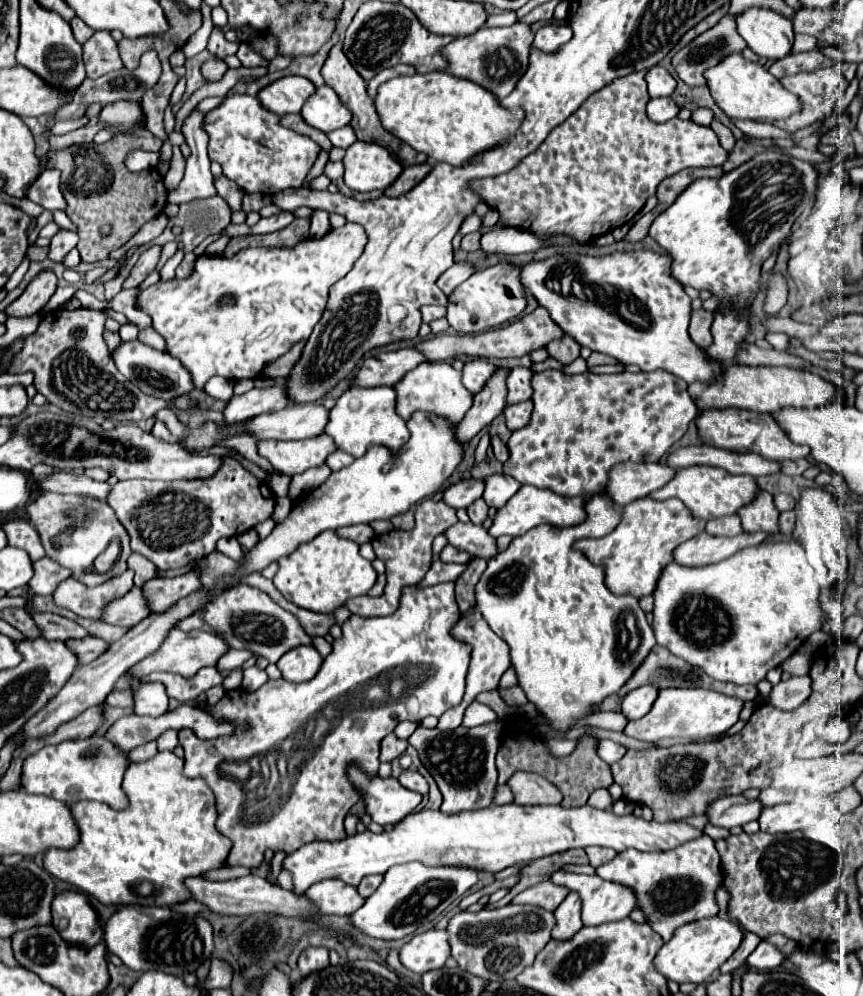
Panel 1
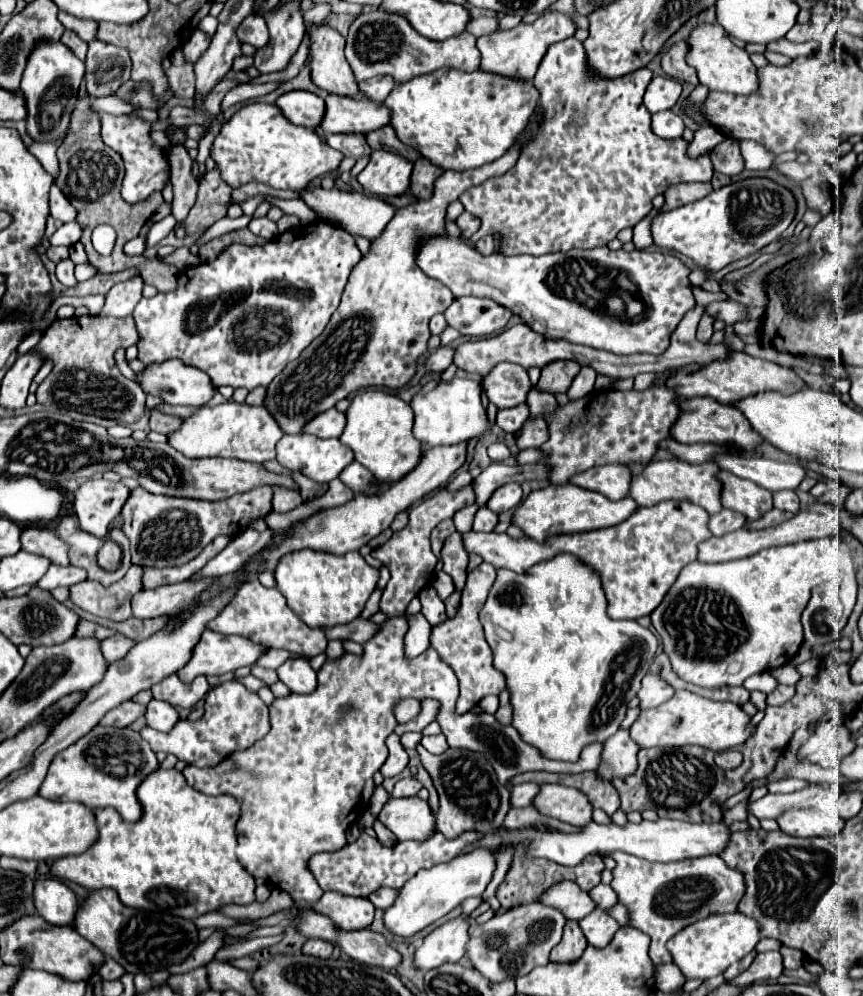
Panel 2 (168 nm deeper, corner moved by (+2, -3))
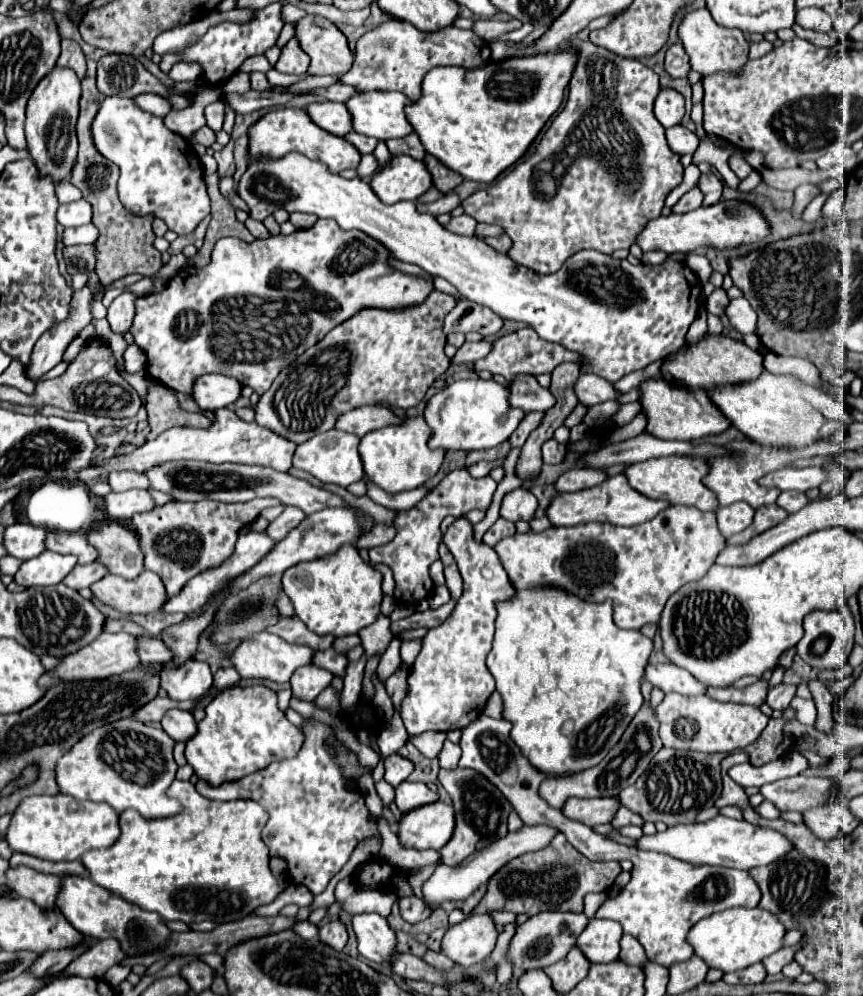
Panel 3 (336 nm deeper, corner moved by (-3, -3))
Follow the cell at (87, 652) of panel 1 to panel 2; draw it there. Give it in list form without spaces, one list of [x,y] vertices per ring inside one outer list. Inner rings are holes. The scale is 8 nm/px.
[[[117,633],[117,635],[113,635],[113,637],[105,639],[105,641],[101,641],[103,655],[105,655],[105,659],[109,663],[125,657],[125,653],[129,653],[129,649],[133,649],[133,645],[135,645],[135,641],[129,639],[129,637],[125,637],[125,635],[121,635],[121,633]]]

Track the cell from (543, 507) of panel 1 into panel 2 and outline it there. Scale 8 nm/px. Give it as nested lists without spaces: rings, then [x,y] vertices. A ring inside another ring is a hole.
[[[547,485],[543,489],[533,491],[521,507],[517,507],[513,523],[519,525],[527,537],[533,537],[535,541],[545,541],[545,537],[555,533],[579,533],[579,531],[593,531],[617,525],[631,517],[631,513],[637,509],[635,501],[631,497],[623,497],[621,501],[609,501],[605,495],[597,491],[589,491],[575,485]]]

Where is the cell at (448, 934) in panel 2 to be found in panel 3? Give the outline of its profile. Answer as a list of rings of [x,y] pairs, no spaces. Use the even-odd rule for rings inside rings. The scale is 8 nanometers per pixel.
[[[472,915],[450,925],[442,937],[442,953],[462,967],[470,967],[488,957],[496,945],[498,931],[490,915]]]

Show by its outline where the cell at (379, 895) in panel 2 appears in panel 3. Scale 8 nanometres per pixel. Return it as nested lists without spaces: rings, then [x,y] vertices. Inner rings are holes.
[[[416,895],[398,897],[398,907],[400,907],[400,915],[408,923],[418,923],[418,921],[426,919],[432,913],[430,909],[426,909],[424,901],[420,897],[416,897]]]

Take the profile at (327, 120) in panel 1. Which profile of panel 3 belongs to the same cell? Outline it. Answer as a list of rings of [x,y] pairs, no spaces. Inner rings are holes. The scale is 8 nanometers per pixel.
[[[366,91],[354,95],[346,107],[352,115],[352,129],[356,133],[386,141],[412,133],[412,125],[404,115],[404,105],[408,103],[410,99],[402,93]]]

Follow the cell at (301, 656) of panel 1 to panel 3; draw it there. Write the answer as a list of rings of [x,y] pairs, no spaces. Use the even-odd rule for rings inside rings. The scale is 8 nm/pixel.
[[[304,665],[298,667],[290,679],[292,695],[304,701],[314,701],[322,689],[326,689],[332,681],[332,673],[326,669],[320,669],[316,665]]]

